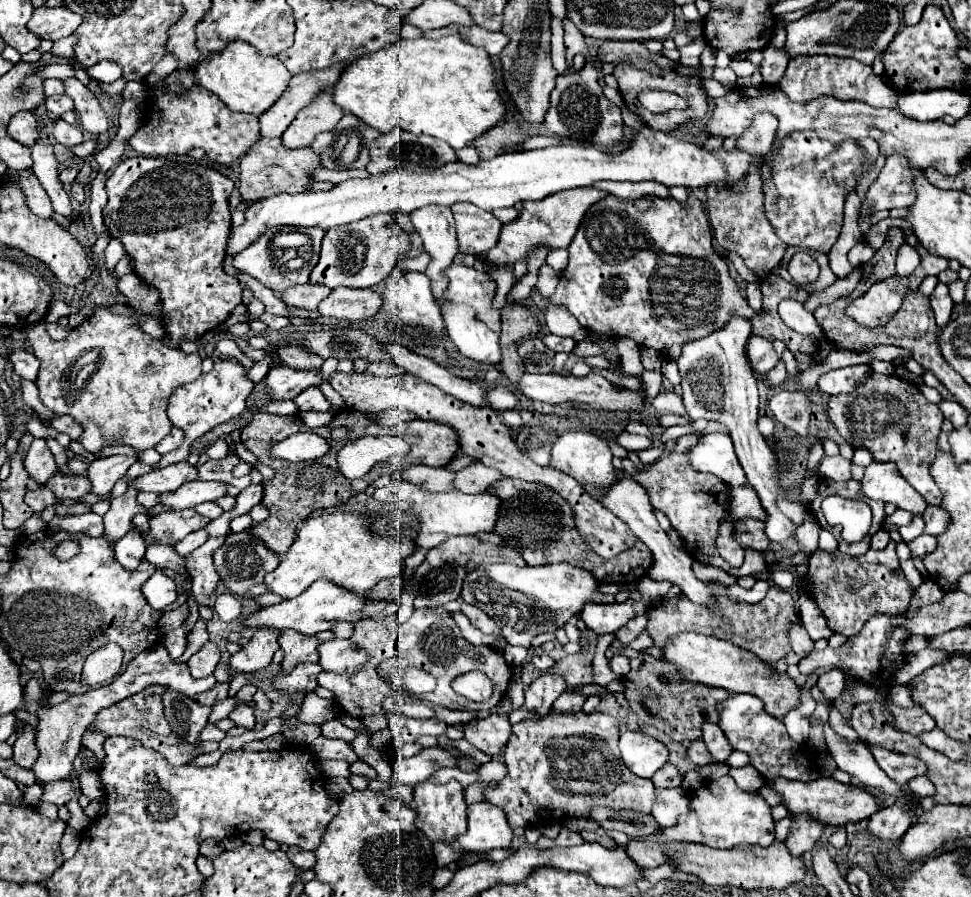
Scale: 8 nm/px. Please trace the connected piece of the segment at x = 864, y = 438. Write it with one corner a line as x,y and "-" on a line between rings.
871,374
857,390
849,394
831,396
827,402
829,420
835,424
839,434
853,448
867,448
875,462
893,462
901,476
925,498
929,506
941,504
941,488
933,482
929,466
937,452
937,438
941,434
941,410
931,404
917,384
907,382
899,376

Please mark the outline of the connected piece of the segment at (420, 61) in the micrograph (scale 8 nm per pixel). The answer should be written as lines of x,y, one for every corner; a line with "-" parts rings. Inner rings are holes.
459,34
443,36
439,40
397,40
393,46
363,54
341,72
333,86
327,86
325,90
335,96
335,102
345,112
357,116
361,122
379,132
405,130
411,134
427,134
445,140
455,150
471,146
475,138
493,128
505,114
505,106
495,88
489,54
477,46
467,44

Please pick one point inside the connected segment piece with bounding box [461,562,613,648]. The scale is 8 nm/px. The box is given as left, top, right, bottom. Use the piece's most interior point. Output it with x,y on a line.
533,599

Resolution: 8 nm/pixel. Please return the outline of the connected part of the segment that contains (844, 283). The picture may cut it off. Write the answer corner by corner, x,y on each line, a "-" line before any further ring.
855,268
849,276
837,278
829,288
825,288
825,290
821,290
821,292
813,292
813,294
807,298
807,302
803,304
805,310
815,312
815,310
817,310
819,306
823,306
823,304
831,304
831,302
835,302
835,300
839,300
839,298
849,296
849,294
855,290
855,286
857,286
859,280
861,280
861,270

